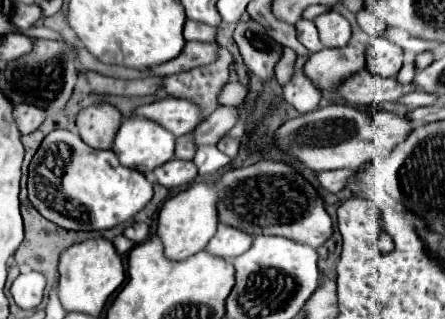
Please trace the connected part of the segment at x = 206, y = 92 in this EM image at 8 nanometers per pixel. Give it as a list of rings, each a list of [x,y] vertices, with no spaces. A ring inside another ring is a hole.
[[[221,48],[219,58],[213,64],[165,76],[163,78],[165,92],[173,98],[193,100],[203,108],[205,114],[211,114],[219,106],[217,94],[221,92],[221,88],[229,78],[229,64],[231,64],[231,54],[225,48]]]

